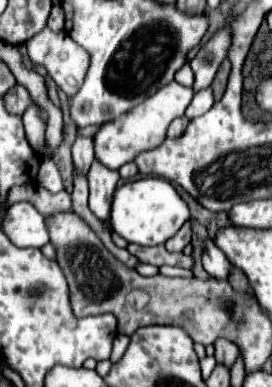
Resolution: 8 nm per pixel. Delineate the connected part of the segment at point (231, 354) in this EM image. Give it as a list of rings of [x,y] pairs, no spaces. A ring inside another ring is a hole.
[[[218,338],[218,342],[214,342],[214,348],[216,348],[214,358],[216,358],[218,362],[226,364],[228,368],[234,364],[234,360],[236,360],[238,354],[240,354],[238,346],[234,346],[234,342],[226,342],[224,338]]]

